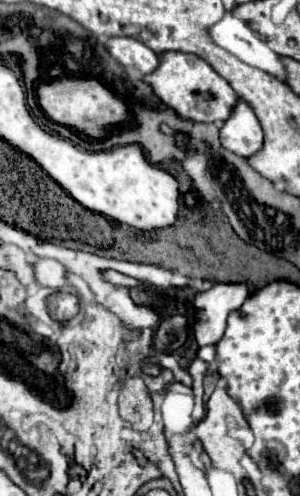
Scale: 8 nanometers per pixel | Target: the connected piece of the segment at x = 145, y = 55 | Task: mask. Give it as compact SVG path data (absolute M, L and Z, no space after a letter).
M114 37L108 41L110 55L128 67L136 67L142 75L154 73L160 65L158 53L154 53L150 47L146 47L142 41L130 39L130 37Z

